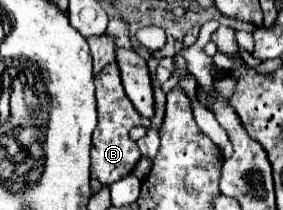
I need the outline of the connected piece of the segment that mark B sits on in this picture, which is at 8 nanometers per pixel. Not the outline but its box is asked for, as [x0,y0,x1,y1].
[91,64,149,184]

